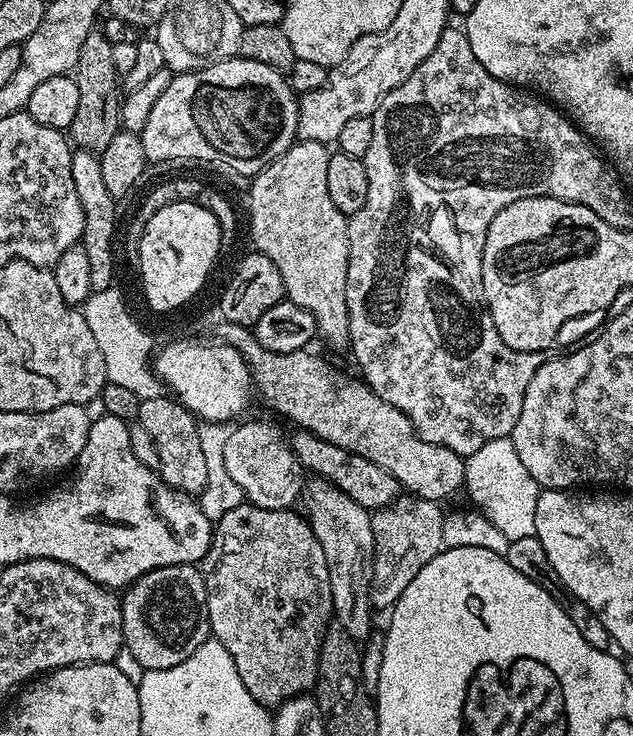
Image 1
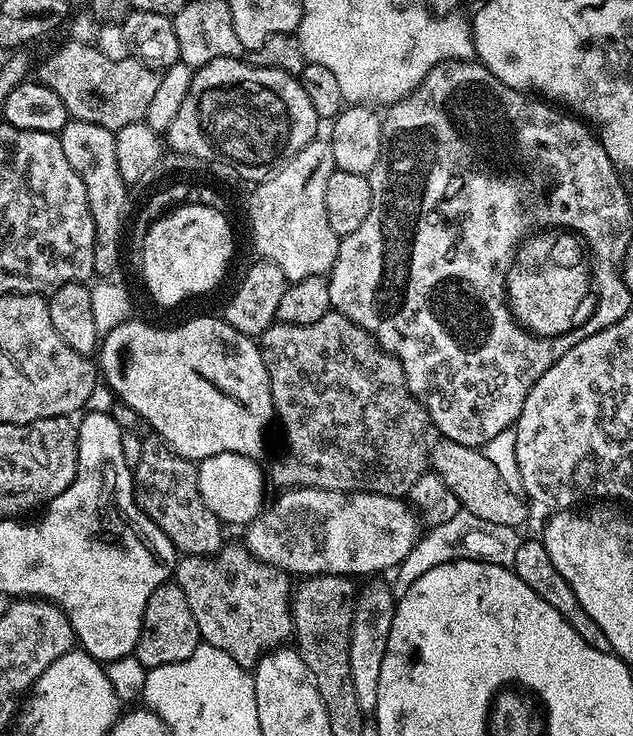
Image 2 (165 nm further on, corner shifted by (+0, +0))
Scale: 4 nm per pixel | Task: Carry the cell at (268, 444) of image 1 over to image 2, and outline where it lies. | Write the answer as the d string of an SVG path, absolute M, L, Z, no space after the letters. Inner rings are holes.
M233 452L214 454L210 458L206 458L196 464L198 494L202 498L204 505L225 525L240 524L239 526L247 526L255 516L259 516L264 511L266 507L266 499L264 500L264 480L266 484L266 472L265 469L263 472L256 464L259 463L253 457L234 454Z

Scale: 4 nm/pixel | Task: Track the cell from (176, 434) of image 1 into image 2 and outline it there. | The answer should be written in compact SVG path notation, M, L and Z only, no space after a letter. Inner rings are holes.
M152 434L149 437L144 440L142 458L138 458L134 466L136 503L170 538L177 553L185 556L216 555L226 543L226 528L198 494L196 464L172 451L159 436Z

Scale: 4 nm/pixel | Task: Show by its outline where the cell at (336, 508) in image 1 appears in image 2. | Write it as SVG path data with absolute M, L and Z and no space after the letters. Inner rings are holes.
M376 578L368 589L356 598L356 609L350 630L350 678L354 682L354 695L365 714L375 713L378 706L378 677L382 675L382 658L386 658L386 642L390 642L390 626L394 611L394 597L387 583Z

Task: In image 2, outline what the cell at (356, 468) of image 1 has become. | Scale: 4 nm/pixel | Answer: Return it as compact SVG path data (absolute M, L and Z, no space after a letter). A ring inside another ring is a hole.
M219 315L216 316L196 316L193 320L188 320L185 324L180 324L177 328L155 328L152 324L143 324L137 318L122 321L120 325L115 325L112 330L102 336L102 343L98 348L98 368L102 373L102 380L109 384L116 391L116 396L132 412L137 412L146 423L152 427L151 431L159 436L172 451L182 458L193 462L199 462L210 458L214 454L242 454L260 458L264 452L264 443L268 440L268 427L274 424L276 407L272 404L272 391L270 390L270 378L266 370L266 362L262 362L259 343L253 337L242 334L234 330Z

